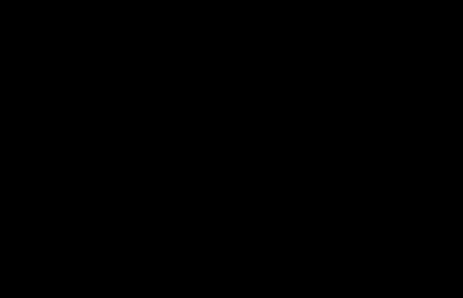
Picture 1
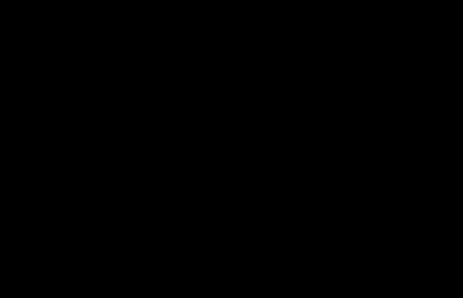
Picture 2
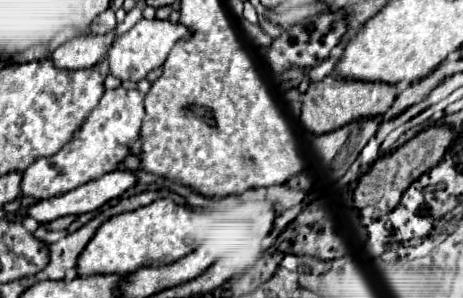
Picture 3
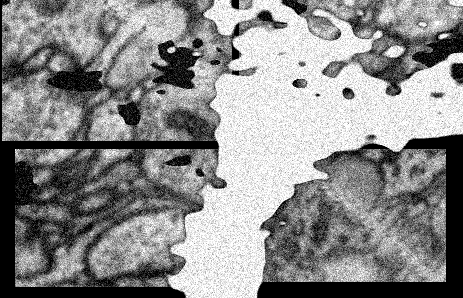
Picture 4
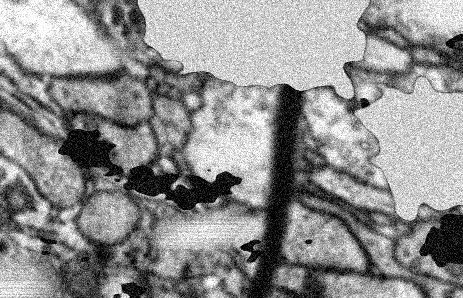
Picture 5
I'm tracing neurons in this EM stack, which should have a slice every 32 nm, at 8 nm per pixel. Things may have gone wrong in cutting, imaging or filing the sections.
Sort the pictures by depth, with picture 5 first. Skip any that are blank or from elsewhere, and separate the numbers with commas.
5, 3, 4

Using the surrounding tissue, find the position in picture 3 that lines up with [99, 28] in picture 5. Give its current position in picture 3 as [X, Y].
[353, 36]

